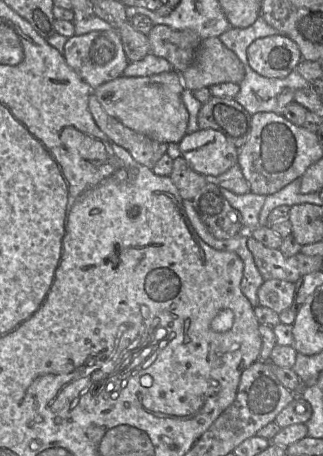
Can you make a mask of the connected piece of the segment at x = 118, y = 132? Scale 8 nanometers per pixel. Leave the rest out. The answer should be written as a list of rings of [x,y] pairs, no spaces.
[[[94,93],[89,98],[89,110],[100,130],[115,144],[127,150],[139,164],[151,169],[172,147],[137,133],[111,117],[103,109]]]

